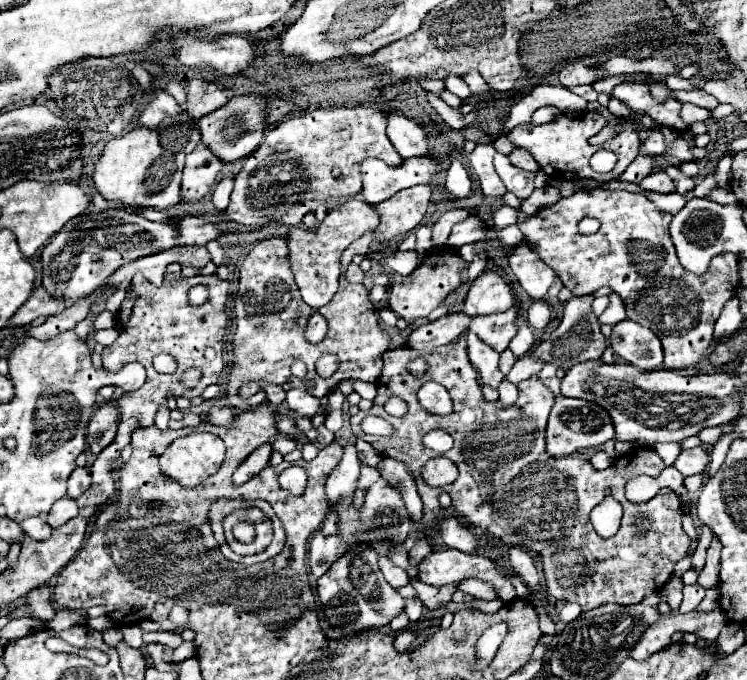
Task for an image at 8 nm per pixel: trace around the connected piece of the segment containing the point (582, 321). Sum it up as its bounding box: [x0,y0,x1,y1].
[528,295,606,369]

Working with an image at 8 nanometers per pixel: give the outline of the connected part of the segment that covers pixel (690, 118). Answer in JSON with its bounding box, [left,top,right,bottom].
[680,105,710,125]

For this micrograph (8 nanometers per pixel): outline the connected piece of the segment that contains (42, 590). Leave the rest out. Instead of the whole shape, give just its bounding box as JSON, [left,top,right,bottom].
[26,583,54,621]

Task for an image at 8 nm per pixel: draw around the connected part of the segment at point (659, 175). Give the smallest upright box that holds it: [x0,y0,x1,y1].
[640,171,676,193]

